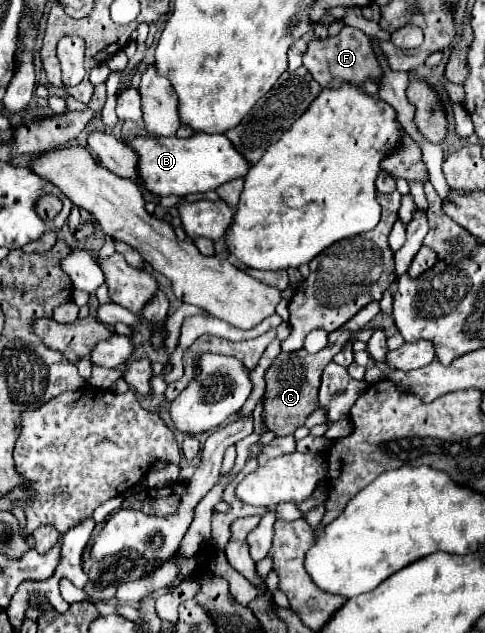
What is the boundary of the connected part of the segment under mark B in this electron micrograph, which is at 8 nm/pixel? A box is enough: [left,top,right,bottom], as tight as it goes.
[130,134,248,196]

